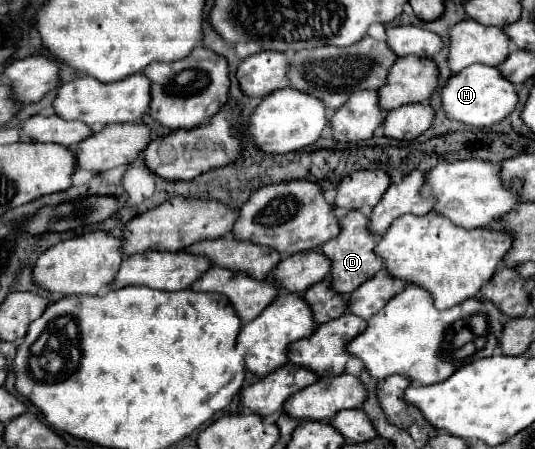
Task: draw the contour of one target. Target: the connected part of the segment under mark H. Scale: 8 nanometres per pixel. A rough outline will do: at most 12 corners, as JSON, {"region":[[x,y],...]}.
{"region":[[470,65],[442,87],[448,119],[492,127],[518,103],[496,67]]}

